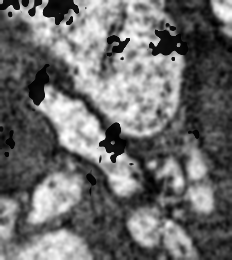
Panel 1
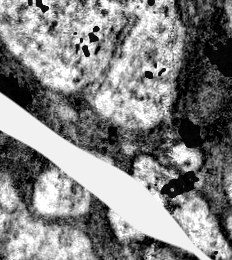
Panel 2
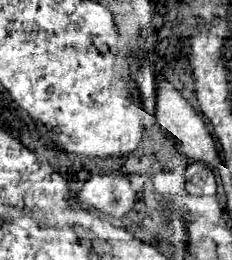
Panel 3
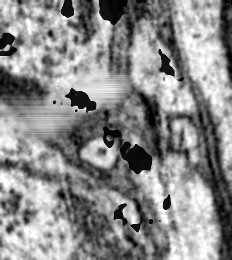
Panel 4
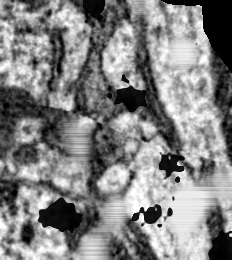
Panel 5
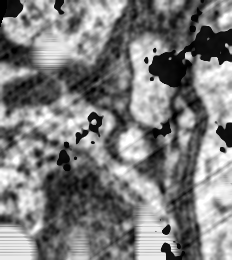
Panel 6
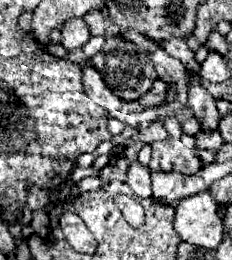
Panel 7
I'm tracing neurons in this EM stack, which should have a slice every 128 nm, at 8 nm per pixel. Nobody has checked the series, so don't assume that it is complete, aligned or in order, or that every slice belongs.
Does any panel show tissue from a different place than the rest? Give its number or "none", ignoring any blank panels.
7

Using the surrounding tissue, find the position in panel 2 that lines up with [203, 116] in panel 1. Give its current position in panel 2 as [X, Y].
[212, 105]

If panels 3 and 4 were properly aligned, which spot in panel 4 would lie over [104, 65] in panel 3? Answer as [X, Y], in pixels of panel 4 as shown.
[109, 46]

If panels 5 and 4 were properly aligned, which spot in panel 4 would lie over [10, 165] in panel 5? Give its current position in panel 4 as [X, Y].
[2, 136]

